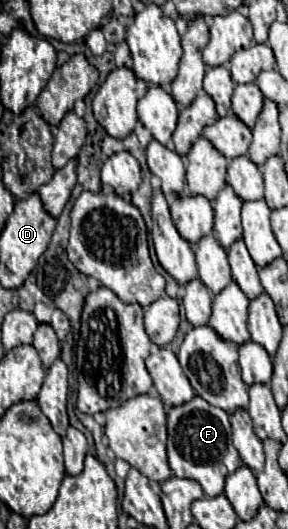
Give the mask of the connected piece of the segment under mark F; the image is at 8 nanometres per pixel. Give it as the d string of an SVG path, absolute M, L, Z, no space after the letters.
M201 397L171 407L167 411L167 463L175 477L197 481L207 497L221 495L225 477L241 467L239 453L231 443L229 415L223 409L205 403Z

